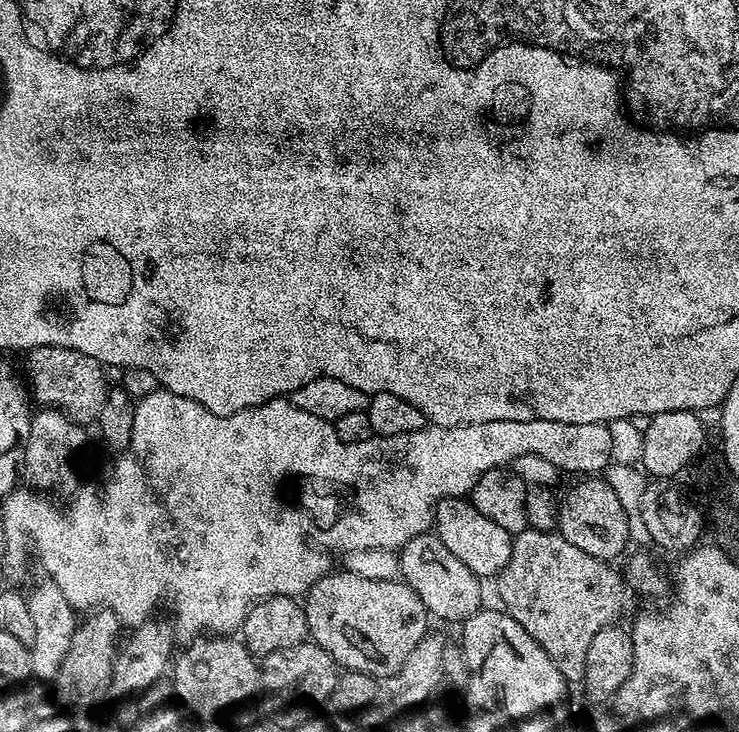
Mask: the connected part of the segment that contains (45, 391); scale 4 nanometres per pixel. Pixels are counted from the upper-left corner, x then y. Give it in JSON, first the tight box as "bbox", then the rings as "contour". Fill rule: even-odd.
{"bbox":[26,346,110,426],"contour":[[[38,346],[27,349],[28,376],[26,384],[31,395],[44,408],[54,408],[65,412],[70,419],[81,426],[95,421],[110,391],[110,383],[104,377],[105,365],[94,358],[66,346]]]}

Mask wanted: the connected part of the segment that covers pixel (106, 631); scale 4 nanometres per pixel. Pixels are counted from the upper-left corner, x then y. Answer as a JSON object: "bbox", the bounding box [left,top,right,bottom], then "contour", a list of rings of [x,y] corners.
{"bbox":[54,610,122,710],"contour":[[[96,610],[79,621],[74,630],[74,636],[70,638],[70,650],[66,650],[66,658],[62,658],[62,666],[58,670],[54,687],[56,687],[56,696],[64,704],[69,704],[72,710],[92,710],[95,704],[105,702],[108,696],[108,687],[111,682],[112,667],[115,664],[118,653],[118,642],[116,644],[116,635],[122,632],[122,625],[111,612],[107,610]]]}

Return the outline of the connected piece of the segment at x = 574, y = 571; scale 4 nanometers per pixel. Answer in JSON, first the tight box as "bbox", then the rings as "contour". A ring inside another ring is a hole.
{"bbox":[494,527,626,682],"contour":[[[528,527],[525,532],[515,533],[510,562],[506,562],[500,575],[495,577],[494,584],[497,594],[500,595],[499,603],[503,611],[509,612],[514,622],[518,622],[518,626],[522,626],[522,630],[526,630],[526,634],[530,634],[530,638],[534,638],[534,642],[538,642],[538,646],[542,646],[542,650],[550,654],[554,666],[558,666],[560,673],[569,682],[583,681],[586,650],[590,650],[590,641],[594,634],[621,619],[619,616],[624,608],[626,580],[621,569],[619,572],[612,567],[616,566],[586,554],[586,550],[578,550],[574,542],[566,542],[559,531],[543,532]]]}

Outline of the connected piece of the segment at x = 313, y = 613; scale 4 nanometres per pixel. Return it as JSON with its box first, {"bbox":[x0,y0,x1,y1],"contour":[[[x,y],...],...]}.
{"bbox":[303,570,430,678],"contour":[[[347,570],[335,572],[314,582],[314,586],[306,593],[303,605],[308,619],[309,637],[318,646],[322,646],[322,650],[330,653],[341,669],[365,672],[377,678],[393,676],[402,666],[402,662],[410,658],[414,646],[418,646],[425,632],[429,631],[430,614],[422,598],[418,598],[418,594],[414,594],[414,590],[410,590],[410,586],[403,579],[374,582],[370,578],[358,578],[358,574]]]}

